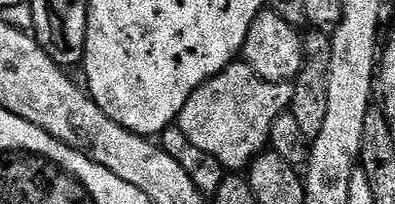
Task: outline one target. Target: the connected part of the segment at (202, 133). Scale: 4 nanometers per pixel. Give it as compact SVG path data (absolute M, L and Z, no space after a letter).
M237 60L224 69L218 76L206 80L186 100L178 119L178 125L190 141L202 152L210 152L214 160L224 165L225 171L244 172L251 166L257 156L265 153L266 147L272 141L272 130L276 127L278 116L282 116L291 107L294 100L294 85L292 82L271 82L258 76L243 60Z

